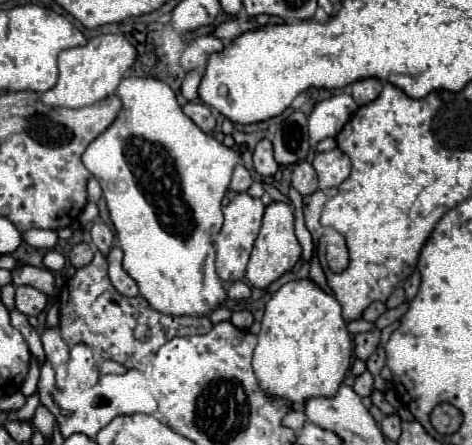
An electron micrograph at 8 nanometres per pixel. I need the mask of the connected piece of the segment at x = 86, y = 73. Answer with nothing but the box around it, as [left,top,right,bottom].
[40,35,136,107]

